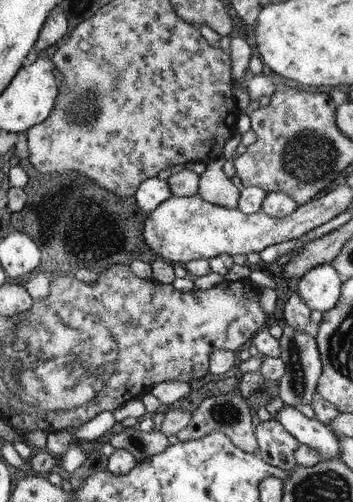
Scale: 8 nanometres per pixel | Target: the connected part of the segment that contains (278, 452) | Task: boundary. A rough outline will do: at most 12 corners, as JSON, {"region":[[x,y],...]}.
{"region":[[272,418],[255,428],[264,463],[288,472],[300,443]]}

